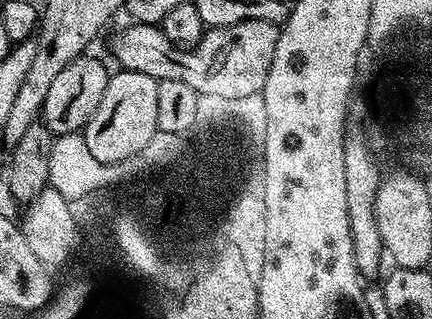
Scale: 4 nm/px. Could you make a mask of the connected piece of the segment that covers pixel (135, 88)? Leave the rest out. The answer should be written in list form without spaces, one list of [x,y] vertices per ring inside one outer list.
[[[123,70],[109,75],[108,85],[90,118],[90,122],[82,129],[87,149],[102,163],[118,163],[130,155],[138,153],[142,146],[150,142],[150,138],[158,129],[158,82],[150,78],[150,74],[138,74]]]

